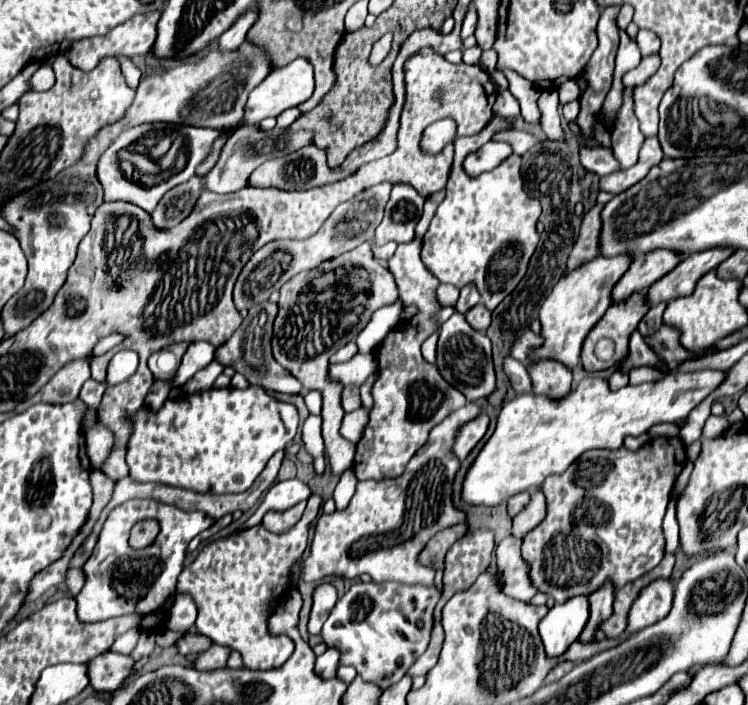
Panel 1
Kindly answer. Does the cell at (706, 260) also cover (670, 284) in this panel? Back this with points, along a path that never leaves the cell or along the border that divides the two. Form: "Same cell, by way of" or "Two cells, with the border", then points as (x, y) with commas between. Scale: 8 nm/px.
Same cell, by way of (691, 276)

